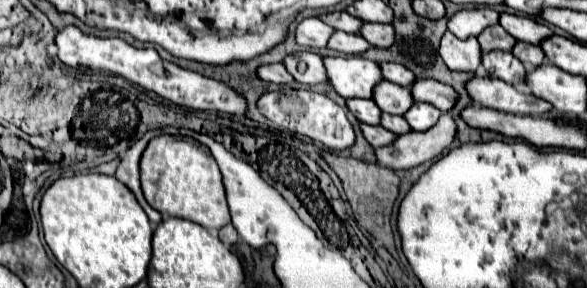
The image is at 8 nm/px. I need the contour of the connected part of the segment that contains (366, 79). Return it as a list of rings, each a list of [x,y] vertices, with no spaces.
[[[325,57],[329,83],[343,99],[371,99],[375,85],[383,81],[381,67],[363,57]]]

